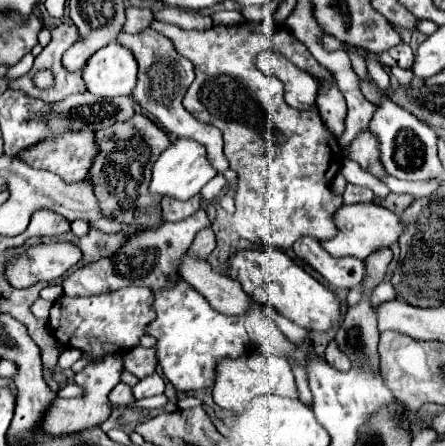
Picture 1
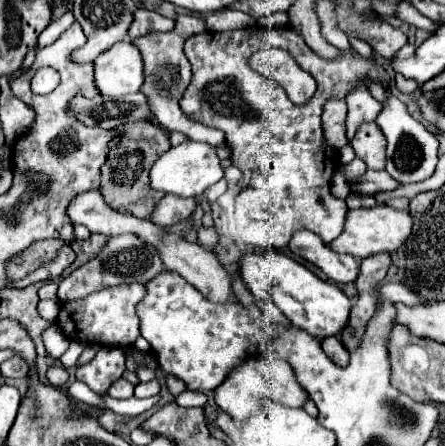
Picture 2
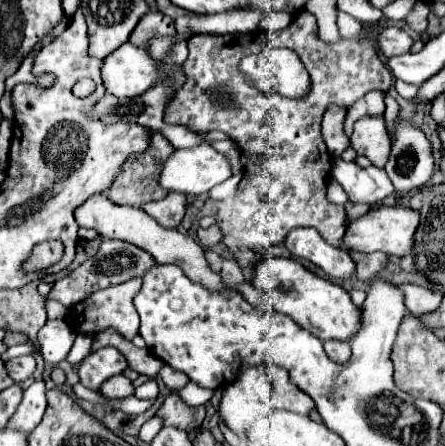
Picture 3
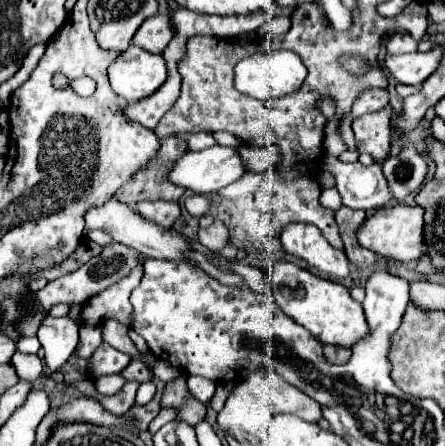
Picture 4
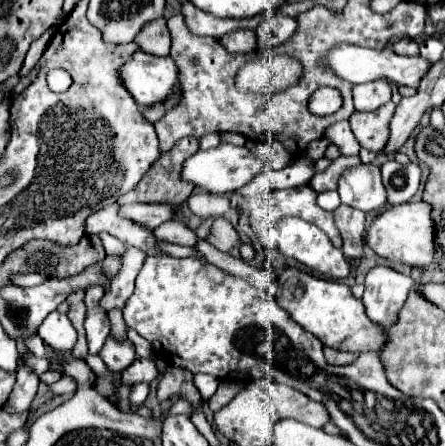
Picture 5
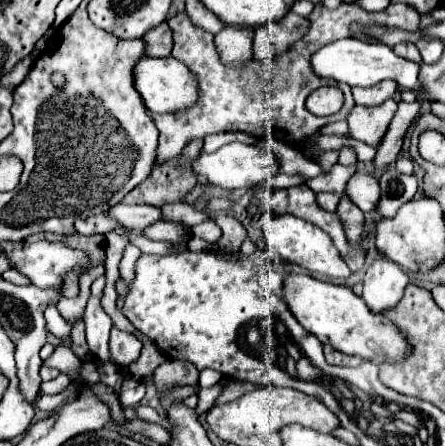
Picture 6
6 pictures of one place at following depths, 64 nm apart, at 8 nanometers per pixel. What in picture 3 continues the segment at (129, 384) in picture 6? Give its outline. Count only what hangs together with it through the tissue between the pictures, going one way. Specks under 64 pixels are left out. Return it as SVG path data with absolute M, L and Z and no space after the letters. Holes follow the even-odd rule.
M146 380L140 388L136 388L134 394L140 400L154 400L158 396L158 384L156 384L156 380Z

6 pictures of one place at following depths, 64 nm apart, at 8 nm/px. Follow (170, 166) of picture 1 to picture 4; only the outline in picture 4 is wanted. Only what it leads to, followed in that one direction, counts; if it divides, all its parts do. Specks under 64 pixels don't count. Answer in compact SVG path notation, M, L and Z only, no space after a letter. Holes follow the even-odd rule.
M212 146L200 152L186 152L172 168L170 180L178 186L184 186L186 190L192 190L196 194L216 194L220 188L236 182L246 172L246 164L242 162L242 156L236 148L228 146Z

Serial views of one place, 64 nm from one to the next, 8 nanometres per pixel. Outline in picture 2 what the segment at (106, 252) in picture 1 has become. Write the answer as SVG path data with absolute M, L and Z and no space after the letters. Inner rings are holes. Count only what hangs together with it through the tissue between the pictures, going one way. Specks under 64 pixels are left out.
M92 234L88 240L82 240L82 242L74 242L74 250L76 250L76 260L74 264L68 268L68 270L76 270L78 266L86 264L92 256L98 254L98 250L104 246L106 238L102 234Z

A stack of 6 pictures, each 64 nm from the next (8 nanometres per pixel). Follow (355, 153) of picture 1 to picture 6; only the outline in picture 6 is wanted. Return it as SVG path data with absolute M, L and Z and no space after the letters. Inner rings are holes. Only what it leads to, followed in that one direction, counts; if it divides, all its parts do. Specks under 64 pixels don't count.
M392 98L384 100L384 104L380 104L380 106L356 104L350 110L350 114L346 116L350 136L376 148L384 136L384 130L390 124L396 108L398 108L398 104Z

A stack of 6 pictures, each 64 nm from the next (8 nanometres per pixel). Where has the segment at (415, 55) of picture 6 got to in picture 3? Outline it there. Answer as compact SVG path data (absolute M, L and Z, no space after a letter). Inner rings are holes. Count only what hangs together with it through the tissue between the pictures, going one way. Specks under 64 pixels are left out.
M386 26L380 28L380 36L378 36L378 48L382 50L382 54L388 56L398 56L398 54L406 54L412 48L414 40L400 28L396 26Z

